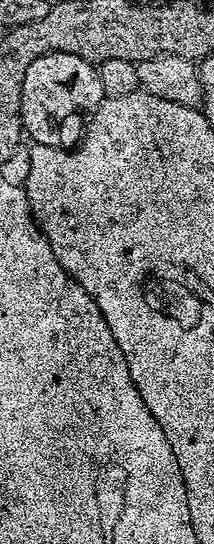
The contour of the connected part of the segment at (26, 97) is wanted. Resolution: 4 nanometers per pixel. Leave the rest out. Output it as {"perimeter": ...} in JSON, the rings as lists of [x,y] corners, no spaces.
{"perimeter":[[[52,51],[27,65],[21,90],[21,125],[26,136],[39,145],[72,149],[85,138],[89,120],[106,98],[97,68],[79,53]]]}

